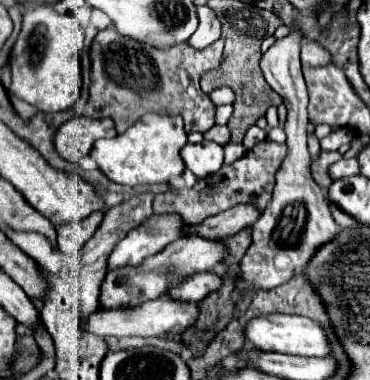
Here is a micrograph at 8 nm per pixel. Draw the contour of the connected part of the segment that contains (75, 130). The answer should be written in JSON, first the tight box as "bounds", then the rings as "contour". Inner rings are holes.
{"bounds":[55,116,117,162],"contour":[[[85,116],[71,118],[65,122],[55,136],[55,150],[61,158],[69,162],[79,162],[83,156],[89,154],[93,144],[99,138],[113,138],[117,132],[113,128],[113,122],[107,120],[91,120]]]}

